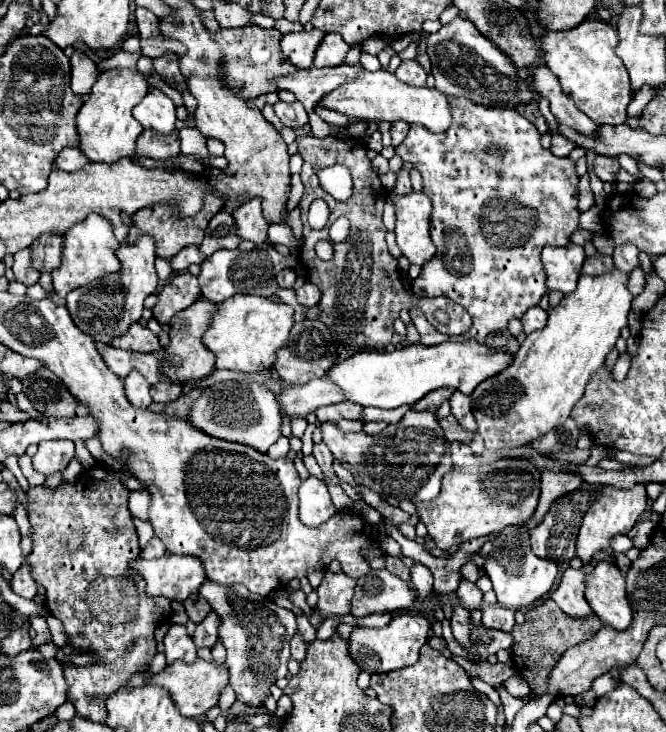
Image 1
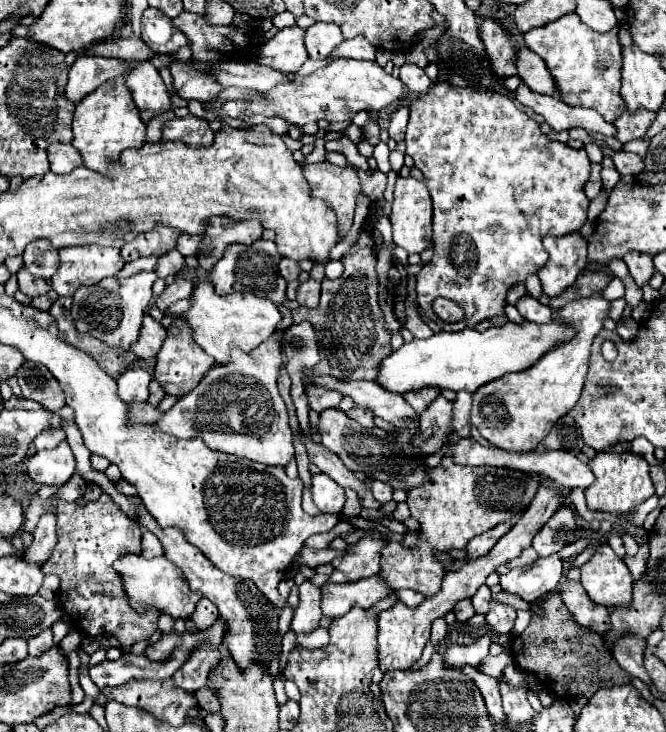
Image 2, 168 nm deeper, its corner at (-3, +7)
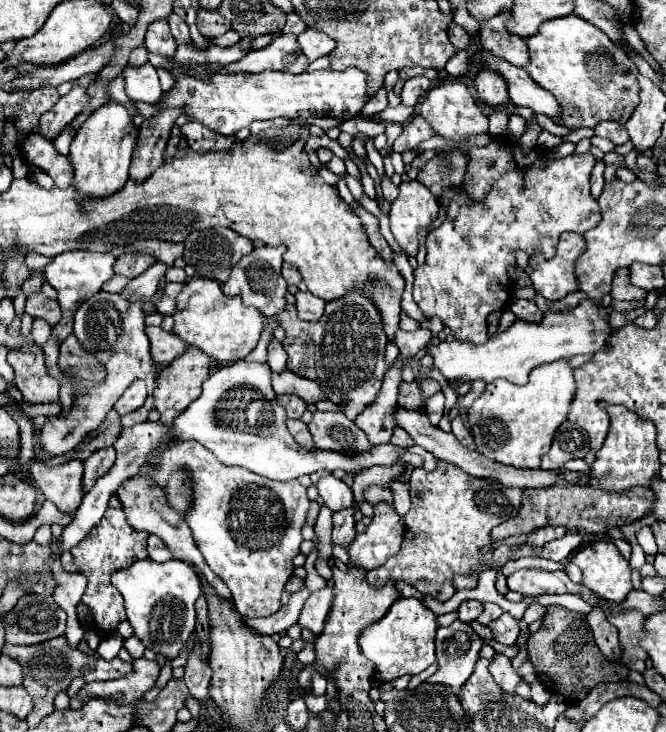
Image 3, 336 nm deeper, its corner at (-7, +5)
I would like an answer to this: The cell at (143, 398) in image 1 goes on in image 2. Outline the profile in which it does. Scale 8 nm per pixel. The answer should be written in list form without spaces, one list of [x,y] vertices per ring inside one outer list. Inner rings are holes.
[[[127,369],[123,375],[117,379],[117,395],[125,403],[133,401],[147,401],[149,397],[149,381],[151,375],[145,369]]]

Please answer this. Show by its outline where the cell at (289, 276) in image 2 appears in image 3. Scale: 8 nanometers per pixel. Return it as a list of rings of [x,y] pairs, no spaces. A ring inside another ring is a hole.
[[[283,263],[283,277],[285,277],[285,281],[289,285],[299,285],[301,279],[303,279],[301,273],[299,273],[299,269],[295,265],[291,265],[291,263]]]

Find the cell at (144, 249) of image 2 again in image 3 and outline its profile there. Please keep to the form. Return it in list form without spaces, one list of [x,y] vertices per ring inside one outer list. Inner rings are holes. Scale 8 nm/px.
[[[127,253],[115,261],[115,273],[133,279],[133,277],[141,275],[155,261],[157,259],[153,255],[147,255],[147,253]]]

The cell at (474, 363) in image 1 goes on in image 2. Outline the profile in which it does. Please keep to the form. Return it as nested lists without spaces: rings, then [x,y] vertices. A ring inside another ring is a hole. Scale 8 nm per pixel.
[[[521,321],[505,323],[503,327],[491,327],[483,333],[475,329],[463,329],[459,333],[437,333],[429,339],[413,339],[401,349],[385,357],[383,367],[379,367],[377,383],[391,393],[407,393],[411,389],[439,387],[453,391],[475,393],[481,385],[499,379],[507,373],[523,371],[535,365],[545,353],[563,345],[575,337],[575,329],[563,321],[549,321],[543,325]]]

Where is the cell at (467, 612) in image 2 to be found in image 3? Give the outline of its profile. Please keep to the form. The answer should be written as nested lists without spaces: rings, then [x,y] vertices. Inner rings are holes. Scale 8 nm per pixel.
[[[463,601],[457,609],[457,615],[461,621],[469,623],[469,621],[475,621],[481,611],[483,611],[483,605],[479,601]]]

